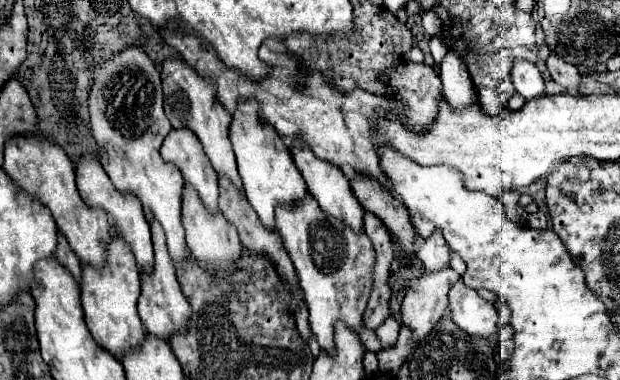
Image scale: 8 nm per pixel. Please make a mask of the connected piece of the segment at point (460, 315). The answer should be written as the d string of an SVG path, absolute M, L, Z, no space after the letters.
M451 250L450 266L458 272L460 280L450 288L450 320L466 334L494 342L498 336L498 314L496 308L480 298L476 290L468 288L462 281L466 264L460 256Z

